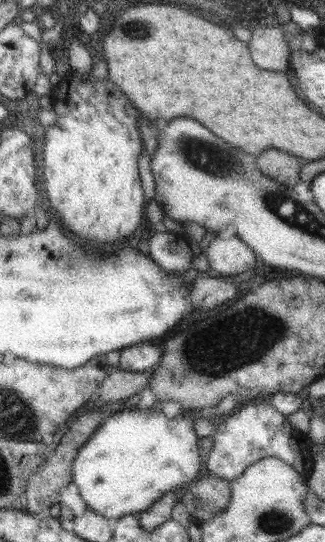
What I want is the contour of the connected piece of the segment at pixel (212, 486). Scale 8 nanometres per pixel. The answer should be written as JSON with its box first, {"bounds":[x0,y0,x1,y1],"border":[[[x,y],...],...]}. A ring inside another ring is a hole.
{"bounds":[179,469,230,523],"border":[[[204,469],[198,479],[180,493],[179,501],[197,523],[211,520],[220,510],[227,508],[230,501],[230,481],[213,476]],[[194,500],[200,502],[200,507],[196,507]]]}

